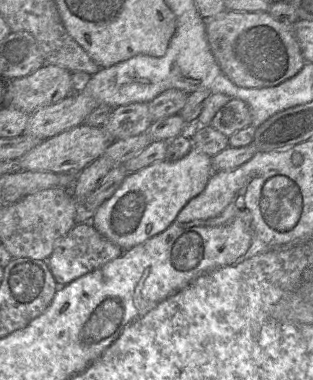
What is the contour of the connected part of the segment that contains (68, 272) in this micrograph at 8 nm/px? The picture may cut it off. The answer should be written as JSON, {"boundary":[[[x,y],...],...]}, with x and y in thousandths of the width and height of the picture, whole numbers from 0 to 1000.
{"boundary":[[[268,584],[246,587],[176,639],[150,689],[182,747],[208,753],[240,734],[332,700],[393,663],[390,653],[323,618],[291,584]]]}

